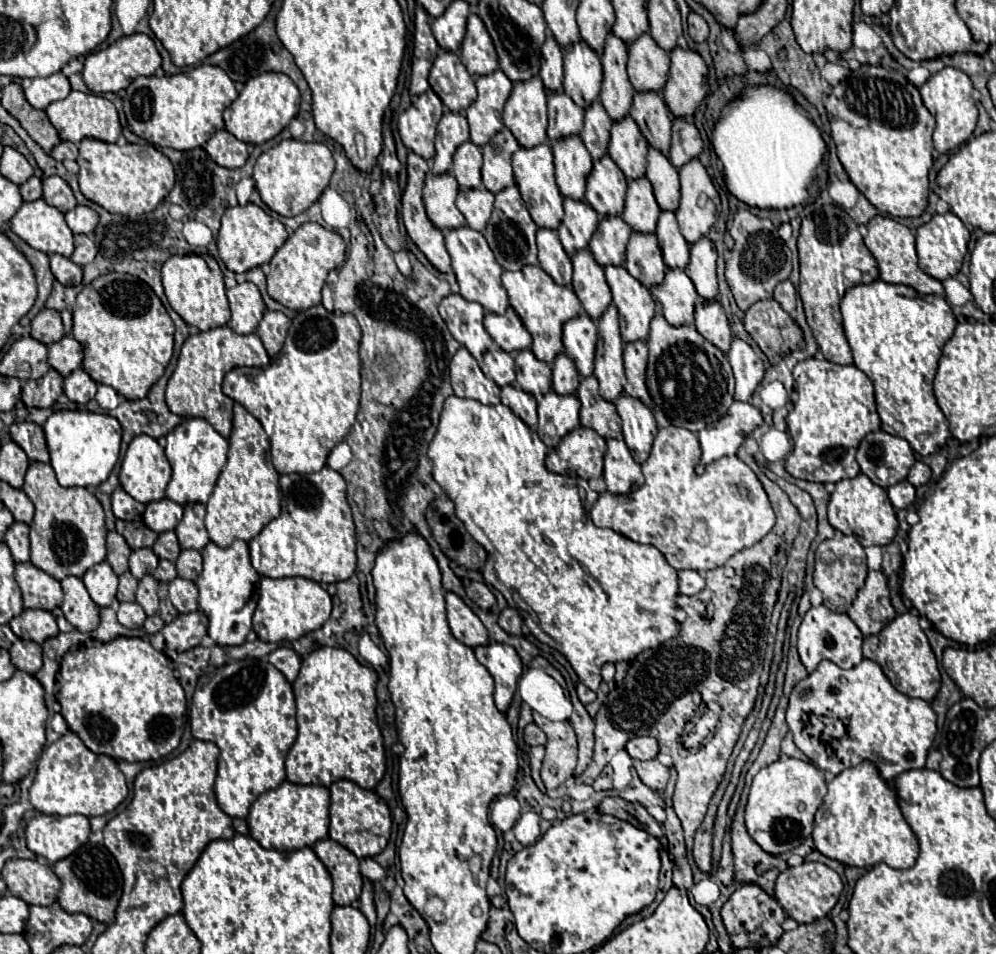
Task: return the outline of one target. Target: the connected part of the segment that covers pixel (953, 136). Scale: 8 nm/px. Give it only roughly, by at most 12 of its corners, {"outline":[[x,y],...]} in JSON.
{"outline":[[944,67],[920,87],[936,119],[936,151],[972,135],[978,109],[970,77]]}

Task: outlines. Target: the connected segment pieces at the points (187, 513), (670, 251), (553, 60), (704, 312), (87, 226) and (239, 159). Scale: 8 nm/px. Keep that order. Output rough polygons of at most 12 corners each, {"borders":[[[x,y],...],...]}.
{"borders":[[[186,503],[176,527],[182,549],[204,549],[204,503]],[[662,211],[656,237],[666,267],[686,269],[690,247],[674,213]],[[552,35],[542,45],[540,79],[562,91],[562,47]],[[722,305],[696,309],[698,333],[726,355],[732,331]],[[76,205],[66,213],[72,233],[92,235],[98,213]],[[226,129],[216,131],[204,149],[222,167],[236,169],[248,147]]]}

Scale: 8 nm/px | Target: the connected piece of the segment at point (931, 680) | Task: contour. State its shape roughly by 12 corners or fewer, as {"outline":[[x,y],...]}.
{"outline":[[900,613],[864,637],[892,685],[932,701],[940,671],[918,625]]}

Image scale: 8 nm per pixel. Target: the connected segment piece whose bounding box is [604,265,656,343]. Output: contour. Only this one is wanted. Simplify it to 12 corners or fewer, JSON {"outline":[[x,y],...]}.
{"outline":[[624,267],[604,275],[622,341],[646,341],[656,313],[650,291]]}

